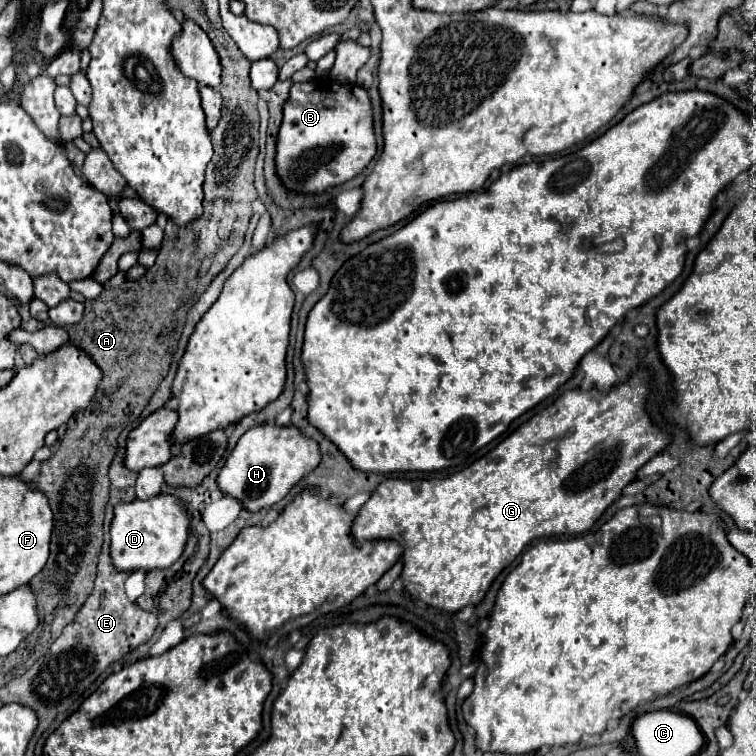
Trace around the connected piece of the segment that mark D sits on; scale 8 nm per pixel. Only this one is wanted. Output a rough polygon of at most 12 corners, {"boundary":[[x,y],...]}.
{"boundary":[[174,495],[114,507],[116,571],[172,565],[190,517]]}

